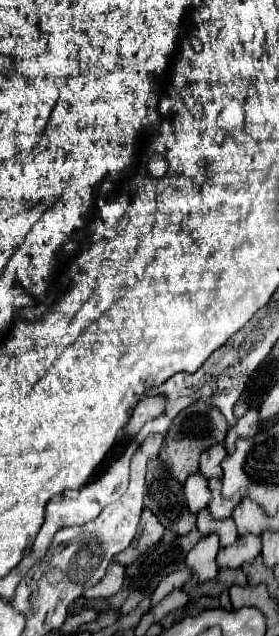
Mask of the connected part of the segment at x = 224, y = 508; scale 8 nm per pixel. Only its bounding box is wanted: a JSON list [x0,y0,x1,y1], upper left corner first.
[209,479,241,519]

